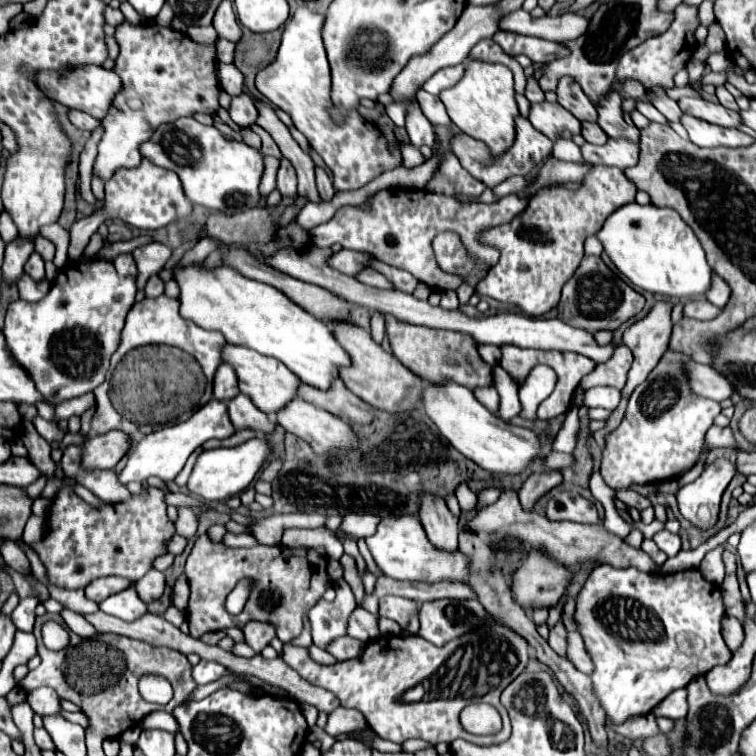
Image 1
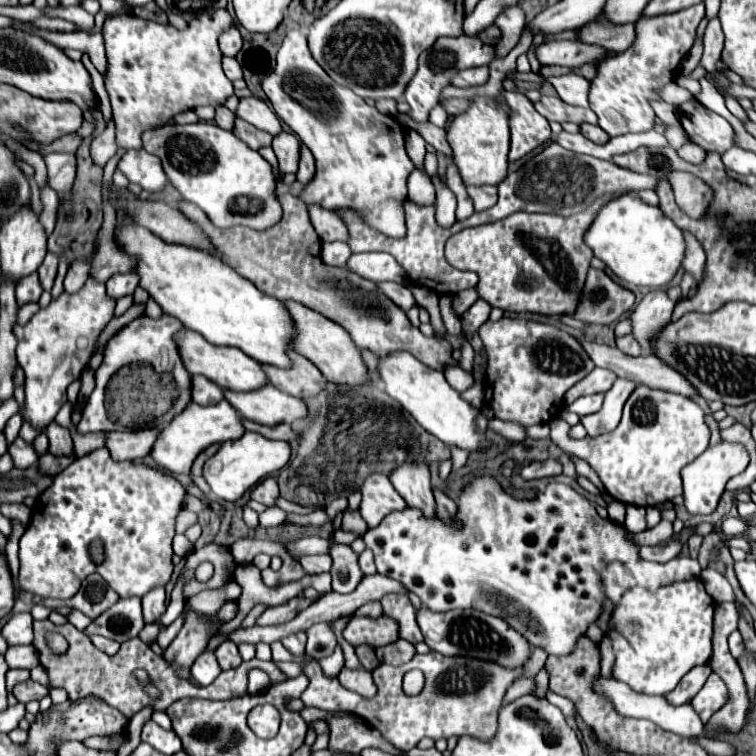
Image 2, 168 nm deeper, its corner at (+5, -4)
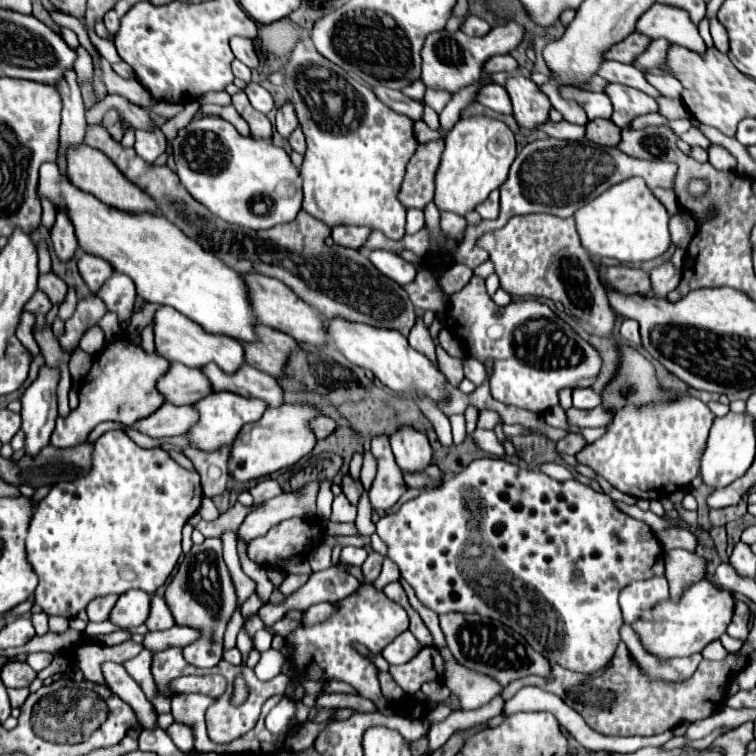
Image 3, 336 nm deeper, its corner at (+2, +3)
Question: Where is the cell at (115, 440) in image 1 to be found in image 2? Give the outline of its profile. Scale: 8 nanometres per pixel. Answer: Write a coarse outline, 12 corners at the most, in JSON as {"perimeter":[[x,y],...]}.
{"perimeter":[[158,430],[106,432],[116,462],[144,458]]}

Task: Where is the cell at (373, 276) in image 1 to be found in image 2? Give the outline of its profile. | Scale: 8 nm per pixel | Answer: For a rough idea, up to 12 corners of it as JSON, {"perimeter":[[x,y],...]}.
{"perimeter":[[378,282],[398,308],[406,312],[416,304],[412,292],[402,284]]}

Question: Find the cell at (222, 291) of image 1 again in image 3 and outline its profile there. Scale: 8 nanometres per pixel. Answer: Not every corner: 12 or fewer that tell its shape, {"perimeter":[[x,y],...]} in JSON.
{"perimeter":[[41,165],[37,195],[141,299],[257,339],[241,275],[165,217],[129,215]]}

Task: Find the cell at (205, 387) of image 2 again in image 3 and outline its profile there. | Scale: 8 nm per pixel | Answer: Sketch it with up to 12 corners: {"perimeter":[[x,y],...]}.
{"perimeter":[[181,363],[157,381],[165,401],[193,405],[213,393],[201,371]]}

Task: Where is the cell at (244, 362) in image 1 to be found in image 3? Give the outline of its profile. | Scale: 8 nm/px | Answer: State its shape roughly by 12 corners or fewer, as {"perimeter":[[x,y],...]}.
{"perimeter":[[173,307],[153,317],[155,349],[187,367],[235,373],[243,347],[209,335]]}

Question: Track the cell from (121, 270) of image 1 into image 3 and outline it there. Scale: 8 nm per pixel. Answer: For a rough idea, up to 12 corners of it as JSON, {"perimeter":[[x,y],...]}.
{"perimeter":[[113,273],[99,289],[107,311],[119,323],[129,321],[135,305],[135,283]]}

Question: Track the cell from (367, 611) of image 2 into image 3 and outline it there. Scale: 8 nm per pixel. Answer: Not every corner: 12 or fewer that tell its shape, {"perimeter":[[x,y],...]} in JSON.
{"perimeter":[[385,559],[383,571],[375,581],[377,589],[383,589],[391,581],[399,581],[397,565]]}

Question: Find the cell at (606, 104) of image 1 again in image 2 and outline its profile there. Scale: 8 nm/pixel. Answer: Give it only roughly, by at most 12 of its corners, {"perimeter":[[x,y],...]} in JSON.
{"perimeter":[[704,4],[636,24],[590,84],[608,136],[654,128]]}

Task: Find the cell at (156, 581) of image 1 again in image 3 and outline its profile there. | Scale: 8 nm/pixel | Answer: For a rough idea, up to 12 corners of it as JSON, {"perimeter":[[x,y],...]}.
{"perimeter":[[153,595],[149,631],[163,631],[175,625],[163,597]]}

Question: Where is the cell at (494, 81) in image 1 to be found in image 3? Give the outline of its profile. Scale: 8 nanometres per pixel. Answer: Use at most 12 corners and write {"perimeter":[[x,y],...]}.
{"perimeter":[[459,119],[435,175],[439,211],[465,217],[515,159],[511,129]]}

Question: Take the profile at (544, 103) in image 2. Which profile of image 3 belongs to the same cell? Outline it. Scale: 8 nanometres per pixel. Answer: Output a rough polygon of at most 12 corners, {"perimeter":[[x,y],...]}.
{"perimeter":[[563,87],[561,95],[579,101],[589,119],[611,119],[611,99],[605,93],[573,91]]}

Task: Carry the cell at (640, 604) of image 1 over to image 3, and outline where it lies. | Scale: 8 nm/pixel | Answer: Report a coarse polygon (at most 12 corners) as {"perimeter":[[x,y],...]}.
{"perimeter":[[703,579],[631,627],[657,657],[689,657],[719,639],[733,593]]}

